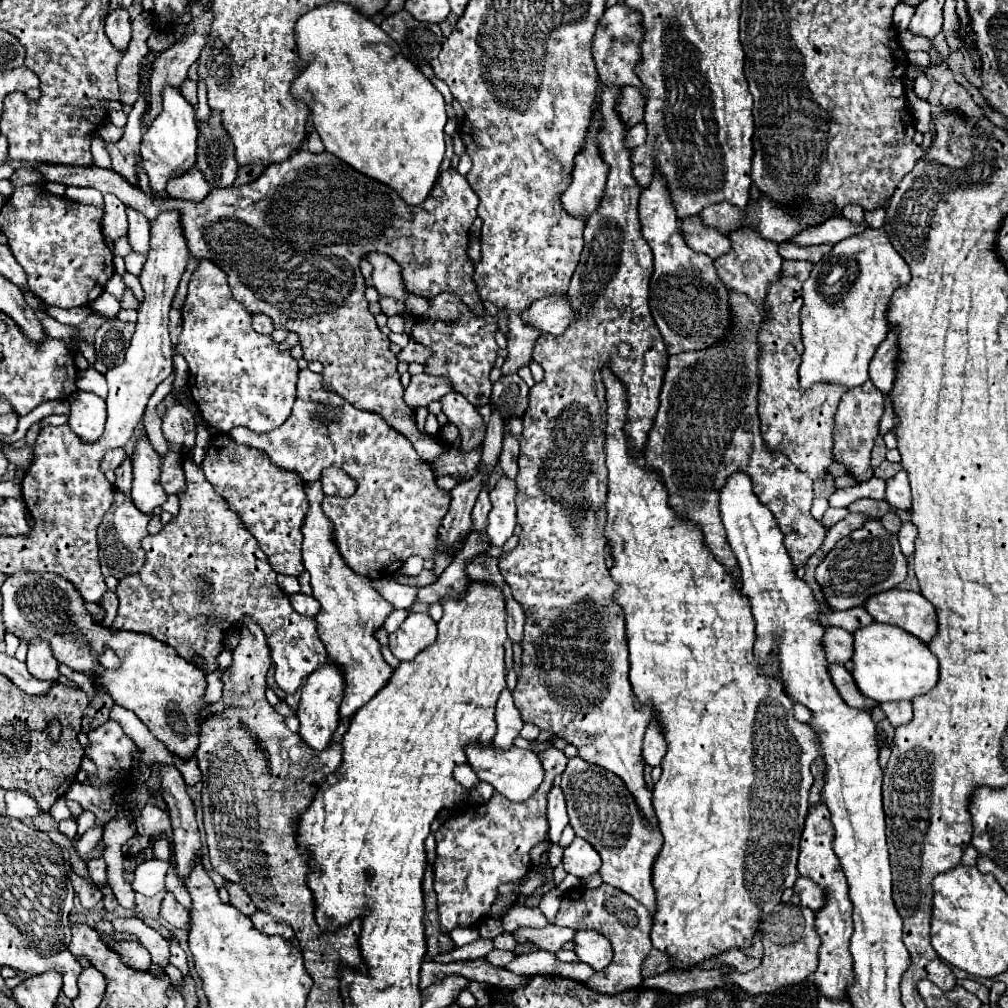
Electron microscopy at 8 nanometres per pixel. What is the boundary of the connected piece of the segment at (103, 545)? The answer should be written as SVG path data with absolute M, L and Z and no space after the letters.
M115 489L115 499L111 509L107 511L107 515L103 517L103 523L99 527L99 561L101 561L101 569L103 575L133 575L141 569L143 561L145 561L145 551L141 547L141 539L147 533L147 523L151 521L153 515L143 515L135 503L131 501L131 497L127 497L125 493L121 493L119 489Z

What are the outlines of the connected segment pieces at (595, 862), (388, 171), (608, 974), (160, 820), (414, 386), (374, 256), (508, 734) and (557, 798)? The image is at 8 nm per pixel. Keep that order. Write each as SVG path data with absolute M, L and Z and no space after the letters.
M575 837L569 847L565 847L563 853L563 869L579 879L585 879L593 873L597 873L601 867L599 853L581 837Z
M329 3L305 13L295 25L295 39L297 55L307 67L295 79L291 93L309 105L315 131L321 135L325 149L355 167L355 171L387 183L407 205L423 203L437 181L445 153L443 127L447 113L443 95L401 55L395 41L379 25L345 3Z
M605 883L597 889L577 887L577 889L567 891L563 895L561 909L555 919L555 925L571 927L575 931L593 929L609 939L609 943L613 947L613 961L609 963L609 967L605 967L603 971L595 973L593 977L589 977L585 981L587 987L591 987L599 993L605 993L605 995L619 995L623 991L637 989L641 985L641 981L643 981L641 965L643 965L643 959L647 957L647 953L651 951L651 939L649 939L651 923L653 923L653 915L637 899L633 899L627 893L623 893L611 885L605 885Z
M155 797L141 809L141 813L135 819L137 825L137 833L139 835L155 835L155 833L165 833L167 829L171 829L171 819L169 813L155 807Z
M421 373L411 377L411 383L405 389L403 399L413 411L417 411L419 407L427 407L433 401L439 401L449 391L451 391L451 383L445 377L431 377Z
M367 253L369 263L373 265L373 287L377 289L379 295L393 297L395 301L405 301L409 297L403 277L401 277L401 267L383 253Z
M505 689L499 697L499 703L496 706L495 721L497 723L497 732L493 737L493 743L501 749L513 747L513 739L519 735L524 722L519 715L519 709L515 707L513 695Z
M553 787L547 797L547 819L549 819L549 839L553 843L559 841L561 831L567 827L569 817L565 809L565 799L559 787Z

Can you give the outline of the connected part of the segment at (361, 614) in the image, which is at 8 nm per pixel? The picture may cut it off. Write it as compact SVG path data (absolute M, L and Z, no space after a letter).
M311 481L305 483L309 511L303 521L303 565L311 575L313 597L321 603L321 611L315 617L319 627L319 637L327 647L327 655L331 663L339 663L343 667L345 677L345 697L339 707L341 717L351 717L369 703L389 681L393 669L385 663L379 651L379 641L373 637L377 627L383 625L385 617L391 613L391 605L373 589L371 579L355 575L335 547L335 529L331 527L329 519L323 515L321 501L325 497L321 483Z

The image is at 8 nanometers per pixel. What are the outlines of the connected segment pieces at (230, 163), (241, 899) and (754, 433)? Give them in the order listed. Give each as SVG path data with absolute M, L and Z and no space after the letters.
M211 111L207 121L197 121L197 163L195 169L207 179L211 189L231 187L239 163L235 161L235 147L231 147L231 137L221 127L219 111Z
M225 883L225 887L227 887L227 891L229 891L229 899L231 899L231 905L235 905L243 915L247 915L247 917L251 917L255 911L257 911L257 907L253 905L253 901L251 901L251 897L247 895L247 891L241 887L241 885L233 885L233 883Z
M739 227L725 235L731 239L731 251L715 261L715 269L721 281L729 287L733 319L731 333L717 347L669 357L661 389L661 405L643 449L643 457L647 467L661 473L671 509L677 511L683 521L695 521L695 525L701 527L703 545L727 567L727 573L737 579L735 587L741 587L739 565L727 543L719 515L719 491L729 475L743 471L751 477L751 487L757 499L775 515L779 531L785 535L785 547L793 567L803 567L821 547L825 527L821 527L809 513L813 481L785 455L765 447L757 417L757 333L761 327L767 287L781 277L783 257L777 253L775 243L763 239L751 227Z

